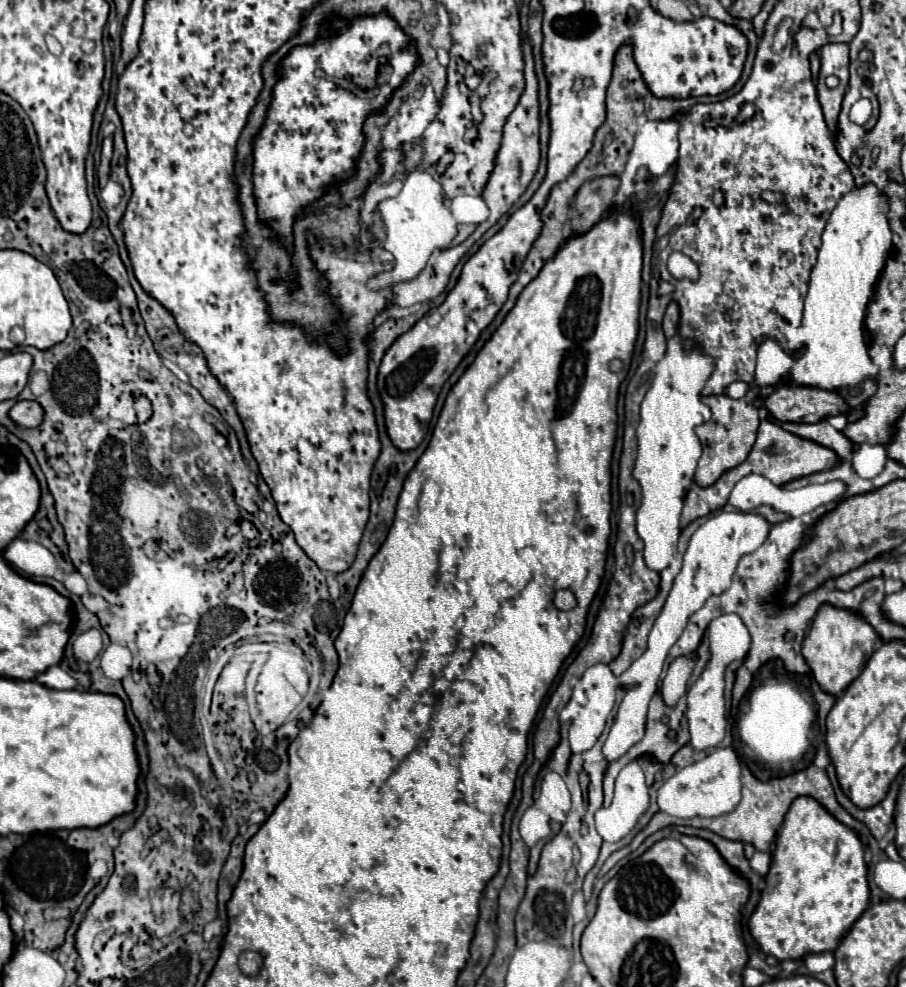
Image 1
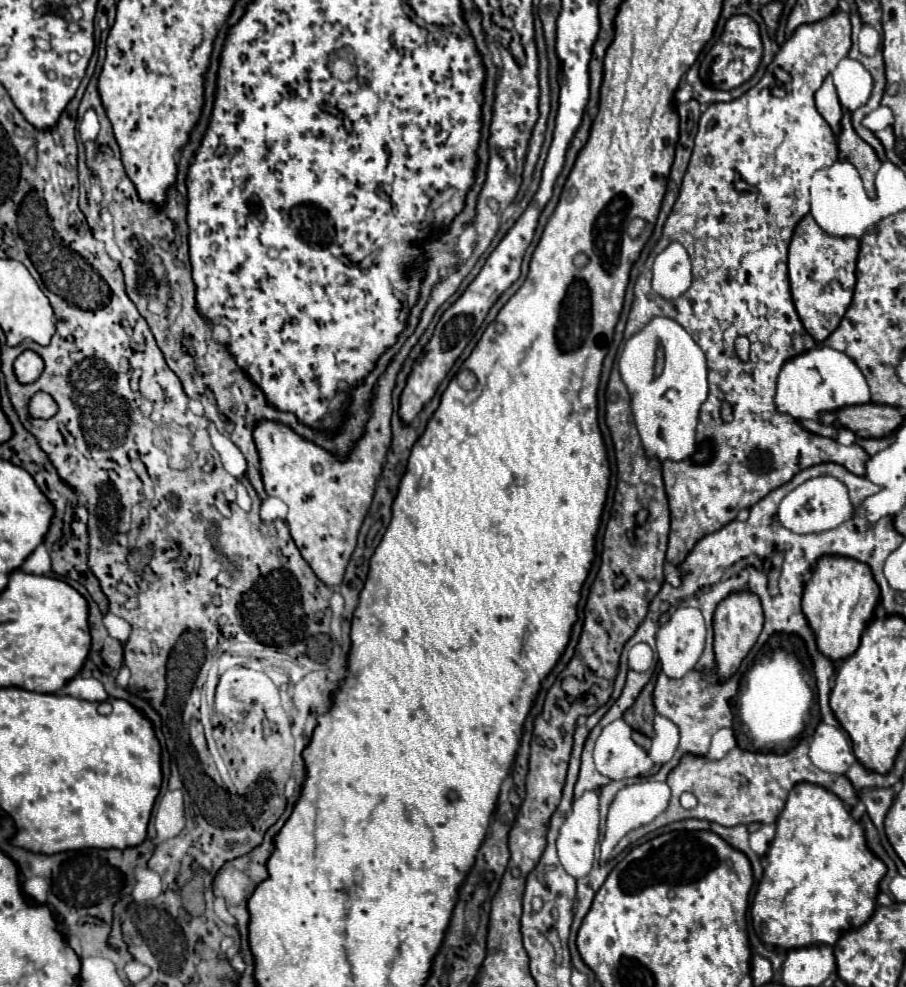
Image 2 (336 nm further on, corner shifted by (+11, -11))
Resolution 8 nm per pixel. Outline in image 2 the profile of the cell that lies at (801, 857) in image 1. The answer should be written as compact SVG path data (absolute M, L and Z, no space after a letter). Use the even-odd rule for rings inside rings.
M798 783L776 821L776 837L764 857L764 877L752 901L752 925L756 935L778 949L800 949L818 943L836 945L840 933L858 929L874 913L878 881L886 865L866 847L862 827L852 819L842 801L828 789L812 783Z

